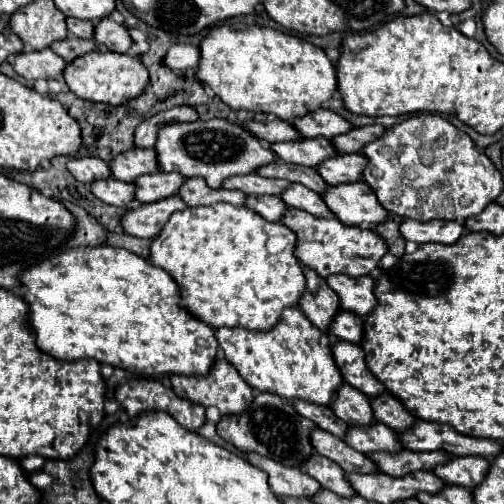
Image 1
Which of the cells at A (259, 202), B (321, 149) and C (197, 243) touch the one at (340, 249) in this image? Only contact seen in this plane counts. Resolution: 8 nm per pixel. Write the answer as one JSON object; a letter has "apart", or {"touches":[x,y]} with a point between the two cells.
{"A":{"touches":[282,214]},"B":"apart","C":{"touches":[294,244]}}

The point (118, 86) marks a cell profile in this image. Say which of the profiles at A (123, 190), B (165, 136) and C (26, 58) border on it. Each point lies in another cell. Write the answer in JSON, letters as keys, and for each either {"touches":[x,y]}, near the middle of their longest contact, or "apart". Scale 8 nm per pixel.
{"A":"apart","B":"apart","C":{"touches":[62,71]}}

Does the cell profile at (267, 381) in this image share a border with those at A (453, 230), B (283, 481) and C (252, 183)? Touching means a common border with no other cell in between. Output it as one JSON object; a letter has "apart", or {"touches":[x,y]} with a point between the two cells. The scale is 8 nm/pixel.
{"A":"apart","B":"apart","C":"apart"}

